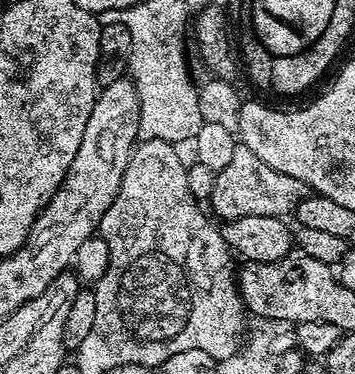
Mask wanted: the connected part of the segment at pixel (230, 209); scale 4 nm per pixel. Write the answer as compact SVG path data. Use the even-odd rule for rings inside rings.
M237 144L231 162L224 171L219 174L213 185L210 205L211 212L221 217L221 222L237 221L239 217L252 215L266 215L267 217L279 217L281 219L295 214L296 208L305 197L309 196L310 190L298 179L290 179L282 175L282 171L274 171L274 167L266 167L262 159L254 151L250 151L247 145ZM276 181L284 184L284 205L276 194Z

